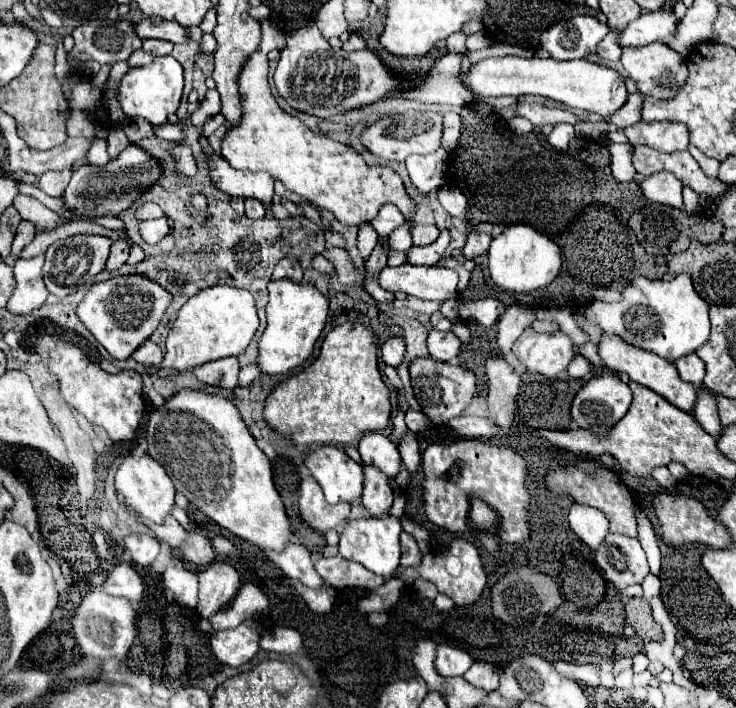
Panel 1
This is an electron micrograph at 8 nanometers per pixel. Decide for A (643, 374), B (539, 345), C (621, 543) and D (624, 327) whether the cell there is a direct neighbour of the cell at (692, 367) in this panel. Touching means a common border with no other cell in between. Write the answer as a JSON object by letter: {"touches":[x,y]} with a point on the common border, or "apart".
{"A":{"touches":[681,377]},"B":"apart","C":"apart","D":{"touches":[685,355]}}

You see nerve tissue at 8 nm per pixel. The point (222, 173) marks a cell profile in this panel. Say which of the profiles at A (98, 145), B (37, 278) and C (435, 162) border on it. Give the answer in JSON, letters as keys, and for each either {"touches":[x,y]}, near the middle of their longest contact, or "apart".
{"A":"apart","B":"apart","C":"apart"}

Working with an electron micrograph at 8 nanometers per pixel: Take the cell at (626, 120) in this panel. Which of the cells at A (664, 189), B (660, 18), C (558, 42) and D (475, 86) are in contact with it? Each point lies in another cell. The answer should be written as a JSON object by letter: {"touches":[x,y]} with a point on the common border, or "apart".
{"A":"apart","B":"apart","C":"apart","D":{"touches":[618,108]}}

